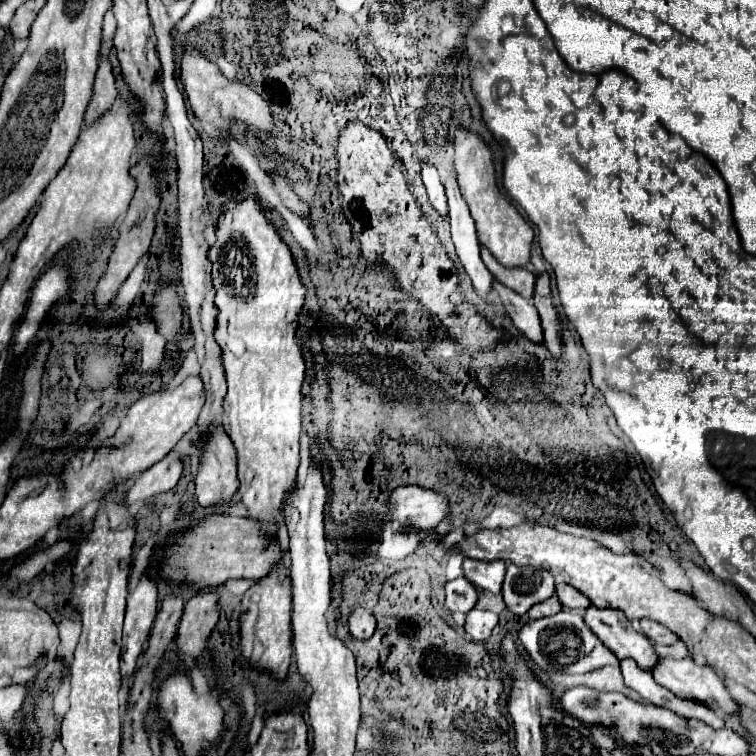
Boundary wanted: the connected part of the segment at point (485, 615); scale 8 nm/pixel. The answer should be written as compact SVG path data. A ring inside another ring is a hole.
M472 609L466 617L466 633L474 639L474 641L484 641L490 637L494 625L498 623L498 615L492 611L480 611L480 609Z

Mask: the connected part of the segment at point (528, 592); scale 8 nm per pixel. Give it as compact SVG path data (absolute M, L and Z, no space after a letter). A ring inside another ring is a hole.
M508 563L504 579L504 603L510 611L524 615L534 603L542 603L554 595L556 579L546 569L538 567L520 567Z

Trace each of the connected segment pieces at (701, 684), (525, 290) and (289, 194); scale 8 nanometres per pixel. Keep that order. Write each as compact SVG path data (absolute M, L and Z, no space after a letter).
M662 657L662 663L658 665L658 671L652 671L652 675L654 675L656 683L664 685L666 689L670 689L674 695L678 695L682 699L694 699L694 701L706 703L706 707L710 707L712 711L720 713L722 717L730 717L730 715L738 715L740 713L740 705L730 695L728 687L724 685L724 679L712 667L698 665L690 657L686 657L686 659Z
M482 247L480 253L482 253L482 259L484 259L486 267L490 269L490 273L494 275L496 281L500 281L508 289L516 291L524 299L532 299L534 297L534 285L536 285L536 279L538 279L536 273L532 273L532 271L528 271L524 267L514 267L514 269L502 267L498 261L492 259L490 253L486 253L484 247Z
M272 175L272 179L274 179L274 183L276 183L278 189L280 189L280 195L282 195L282 199L284 199L284 205L286 205L292 213L296 213L296 215L300 215L300 217L306 219L310 207L296 197L296 193L290 189L290 185L286 183L286 179L282 179L282 177L278 177L278 175Z

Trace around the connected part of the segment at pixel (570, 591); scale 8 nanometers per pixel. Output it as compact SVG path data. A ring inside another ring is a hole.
M558 583L556 585L556 593L558 593L560 603L566 609L582 609L582 611L586 611L592 605L586 595L582 595L580 591L576 591L576 587L572 587L568 583Z

